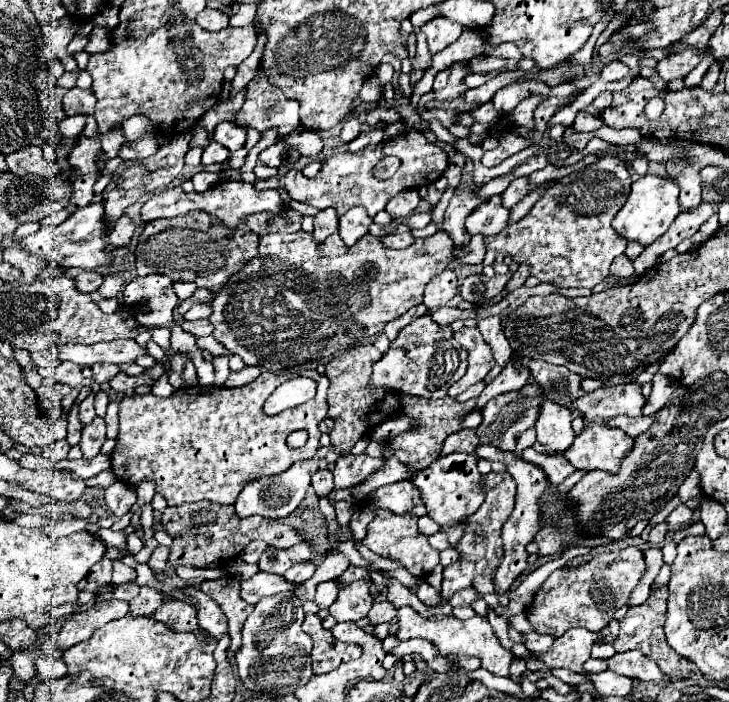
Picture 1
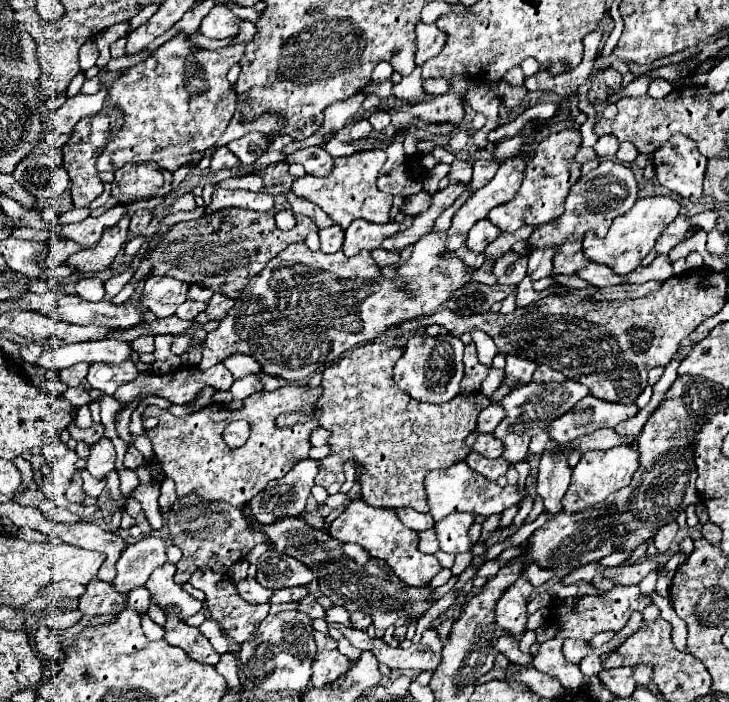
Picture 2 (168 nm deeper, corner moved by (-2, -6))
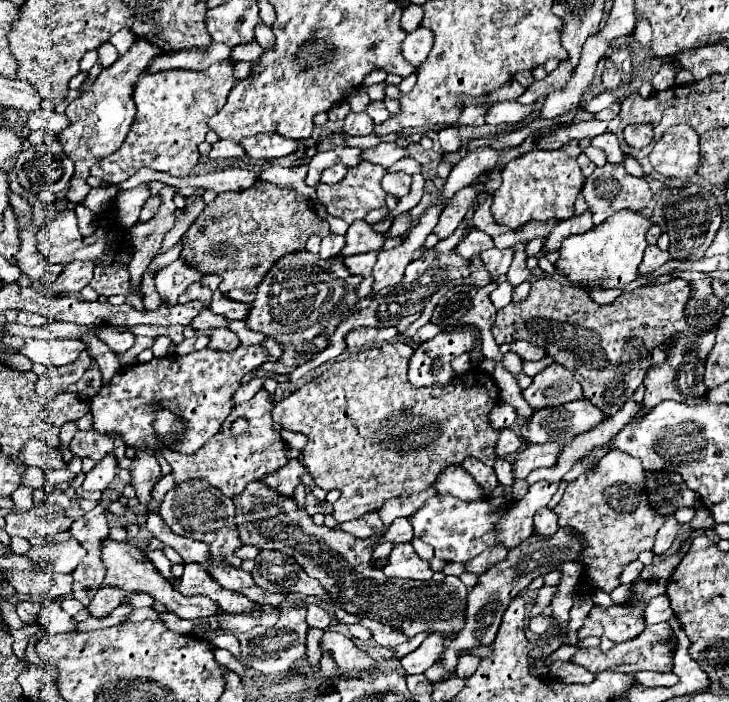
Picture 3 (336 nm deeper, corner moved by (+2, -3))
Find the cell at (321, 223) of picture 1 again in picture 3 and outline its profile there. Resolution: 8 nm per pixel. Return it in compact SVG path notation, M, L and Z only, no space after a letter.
M331 233L331 235L323 237L319 257L323 257L323 259L337 257L337 255L341 255L341 249L343 249L343 247L345 247L345 237L343 237L343 235L335 235L335 233Z

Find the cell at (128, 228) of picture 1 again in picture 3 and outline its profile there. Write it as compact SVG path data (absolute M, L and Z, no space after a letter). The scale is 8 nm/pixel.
M157 193L157 195L151 195L151 197L147 199L147 203L143 205L143 211L141 211L139 221L149 221L149 219L153 219L155 213L159 211L159 205L161 205L161 195L159 195L159 193Z

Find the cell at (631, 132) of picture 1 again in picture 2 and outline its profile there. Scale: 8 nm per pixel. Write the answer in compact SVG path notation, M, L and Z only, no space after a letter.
M621 142L619 144L619 150L617 150L617 154L615 154L615 158L619 160L619 162L633 162L635 160L635 156L637 156L637 148L631 144L631 142Z

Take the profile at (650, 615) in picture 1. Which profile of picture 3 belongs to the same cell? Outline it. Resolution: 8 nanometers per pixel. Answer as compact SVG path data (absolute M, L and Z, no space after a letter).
M661 622L647 627L641 637L635 637L635 641L625 641L603 653L599 647L591 649L579 649L571 661L575 665L585 667L591 673L601 673L605 669L611 671L621 671L621 673L637 673L637 671L657 671L657 673L667 673L673 669L673 653L675 653L677 639L668 622Z

